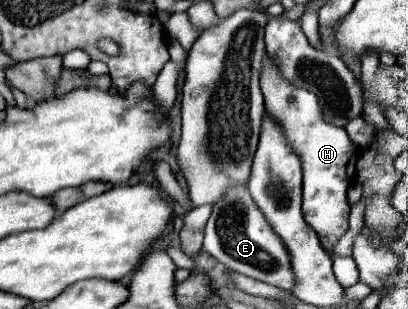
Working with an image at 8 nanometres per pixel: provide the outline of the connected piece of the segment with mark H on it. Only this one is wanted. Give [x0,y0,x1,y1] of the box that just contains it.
[260,56,360,288]

